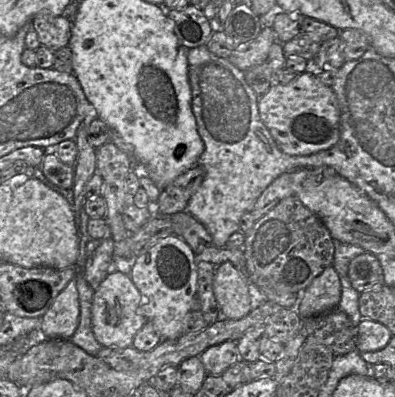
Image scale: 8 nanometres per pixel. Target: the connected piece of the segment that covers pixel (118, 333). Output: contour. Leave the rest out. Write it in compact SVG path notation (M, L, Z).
M114 271L103 279L95 290L92 300L92 330L103 347L132 347L135 335L147 323L141 314L141 293L130 276Z

